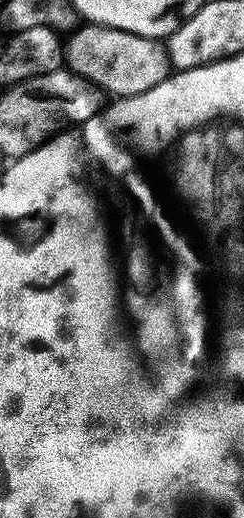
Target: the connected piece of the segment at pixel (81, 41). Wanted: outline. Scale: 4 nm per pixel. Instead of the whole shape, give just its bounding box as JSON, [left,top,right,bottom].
[64,22,172,98]

